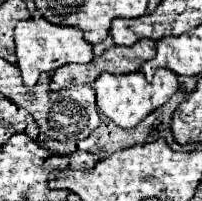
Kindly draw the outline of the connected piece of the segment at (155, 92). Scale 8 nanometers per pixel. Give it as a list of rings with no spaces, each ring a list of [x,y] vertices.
[[[158,69],[152,83],[148,83],[146,77],[140,71],[138,73],[128,73],[128,75],[102,73],[92,83],[92,87],[96,91],[96,101],[98,101],[100,111],[108,119],[112,119],[116,125],[120,125],[122,129],[132,129],[146,115],[150,115],[152,111],[162,107],[178,91],[178,77],[176,77],[176,73],[170,73],[170,69]]]

